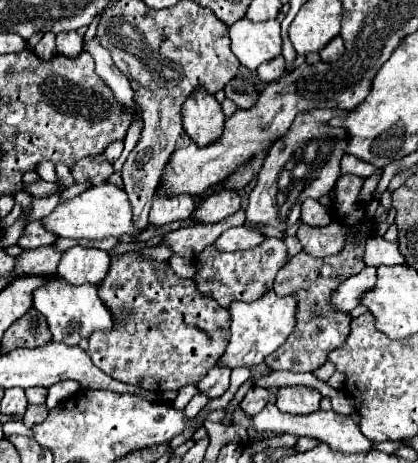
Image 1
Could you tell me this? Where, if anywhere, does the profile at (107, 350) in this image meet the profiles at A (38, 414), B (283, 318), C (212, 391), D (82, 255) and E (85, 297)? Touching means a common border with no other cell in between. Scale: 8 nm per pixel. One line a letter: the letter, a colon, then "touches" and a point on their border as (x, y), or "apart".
A: apart
B: touches (229, 336)
C: touches (206, 373)
D: touches (106, 274)
E: touches (108, 312)

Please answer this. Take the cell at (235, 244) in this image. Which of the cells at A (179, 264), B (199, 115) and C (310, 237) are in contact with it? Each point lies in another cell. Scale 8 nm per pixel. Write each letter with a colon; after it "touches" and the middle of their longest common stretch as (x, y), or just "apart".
A: apart
B: apart
C: apart

